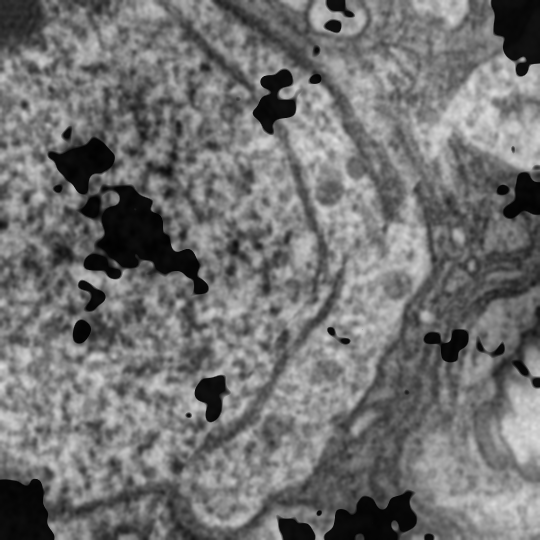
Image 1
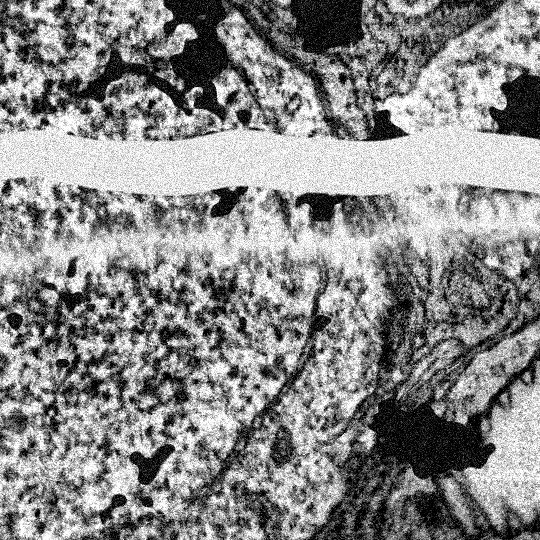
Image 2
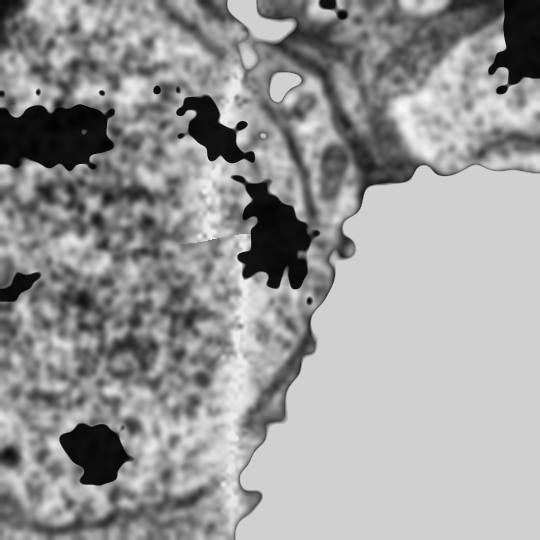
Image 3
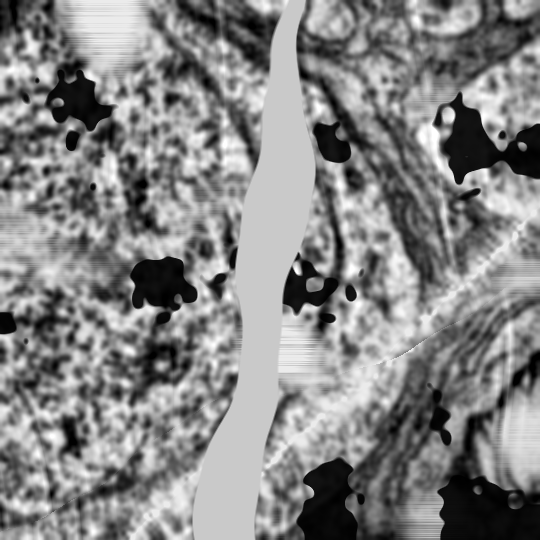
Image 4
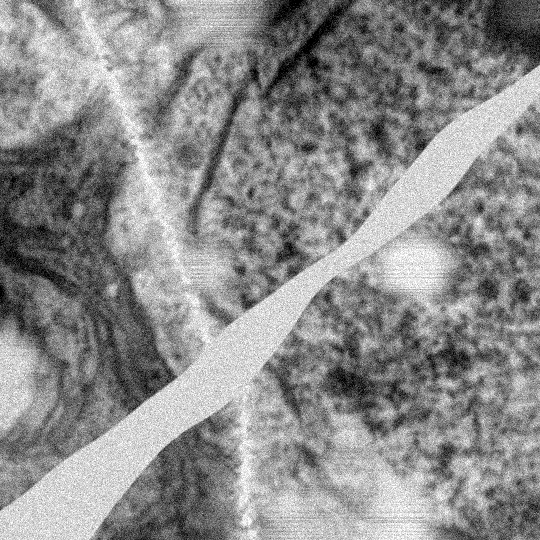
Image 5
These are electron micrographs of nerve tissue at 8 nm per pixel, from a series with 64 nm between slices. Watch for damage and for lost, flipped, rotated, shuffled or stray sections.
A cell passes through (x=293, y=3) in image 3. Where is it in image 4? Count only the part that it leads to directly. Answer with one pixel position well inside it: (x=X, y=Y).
(x=272, y=0)

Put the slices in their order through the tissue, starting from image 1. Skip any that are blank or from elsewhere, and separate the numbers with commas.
1, 5, 4, 2, 3

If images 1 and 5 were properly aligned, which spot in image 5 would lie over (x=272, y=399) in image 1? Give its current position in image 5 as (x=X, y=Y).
(x=294, y=426)

